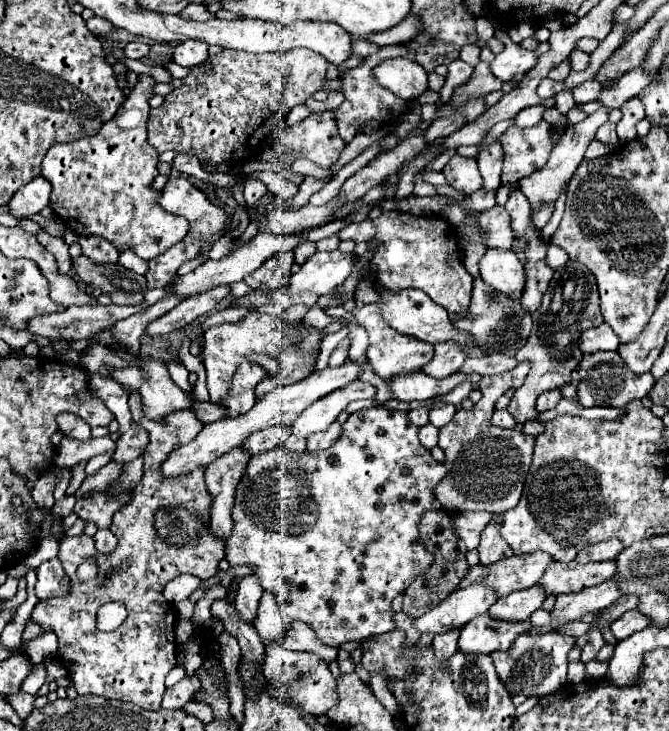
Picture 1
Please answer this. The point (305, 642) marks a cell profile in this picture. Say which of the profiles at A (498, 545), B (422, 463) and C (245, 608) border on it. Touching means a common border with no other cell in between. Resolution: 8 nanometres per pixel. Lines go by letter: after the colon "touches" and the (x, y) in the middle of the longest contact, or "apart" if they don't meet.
A: apart
B: touches (314, 632)
C: apart

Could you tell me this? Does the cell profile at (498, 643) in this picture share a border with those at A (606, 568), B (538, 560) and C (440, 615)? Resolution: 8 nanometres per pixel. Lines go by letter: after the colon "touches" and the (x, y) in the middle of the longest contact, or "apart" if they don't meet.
A: apart
B: apart
C: touches (472, 618)

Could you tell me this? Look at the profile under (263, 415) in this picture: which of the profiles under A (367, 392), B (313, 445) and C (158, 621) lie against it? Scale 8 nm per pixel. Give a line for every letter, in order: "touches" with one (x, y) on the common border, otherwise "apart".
A: touches (321, 398)
B: apart
C: touches (172, 451)

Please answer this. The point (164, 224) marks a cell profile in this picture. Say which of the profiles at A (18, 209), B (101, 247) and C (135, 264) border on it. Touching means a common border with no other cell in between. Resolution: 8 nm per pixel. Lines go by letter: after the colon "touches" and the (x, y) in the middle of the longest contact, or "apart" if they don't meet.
A: touches (50, 184)
B: touches (103, 239)
C: touches (135, 253)

